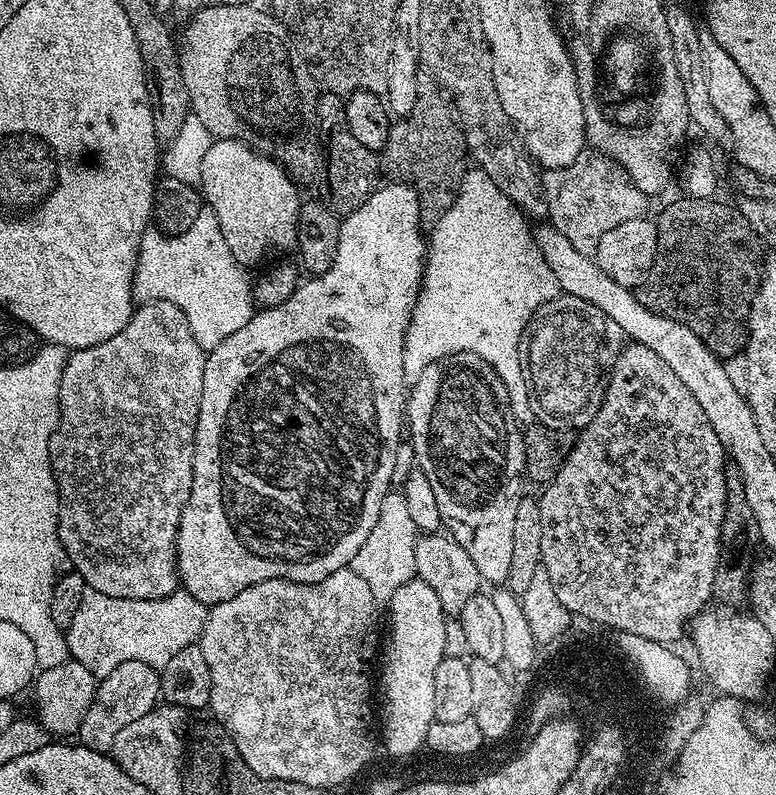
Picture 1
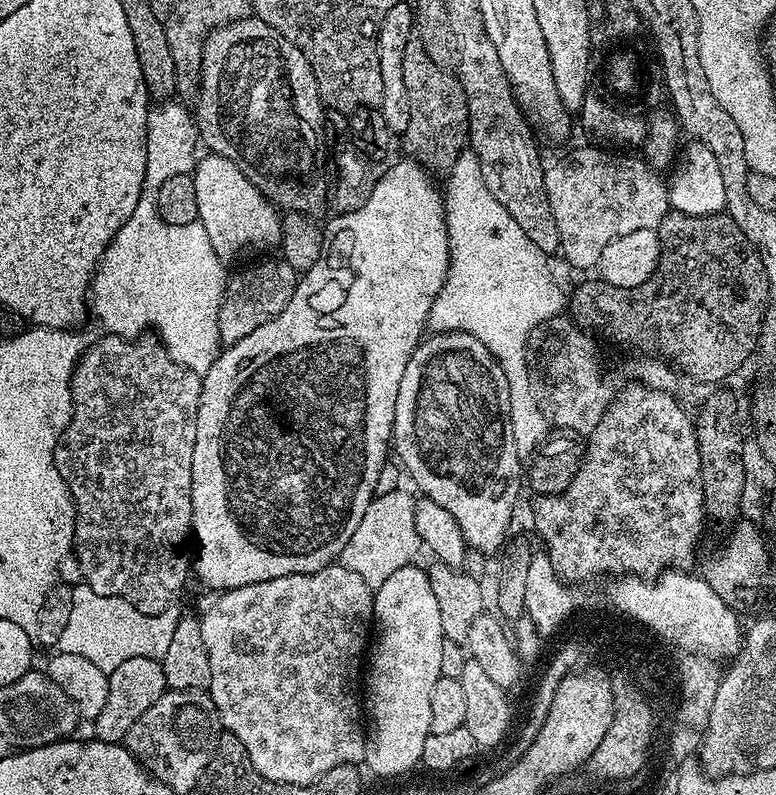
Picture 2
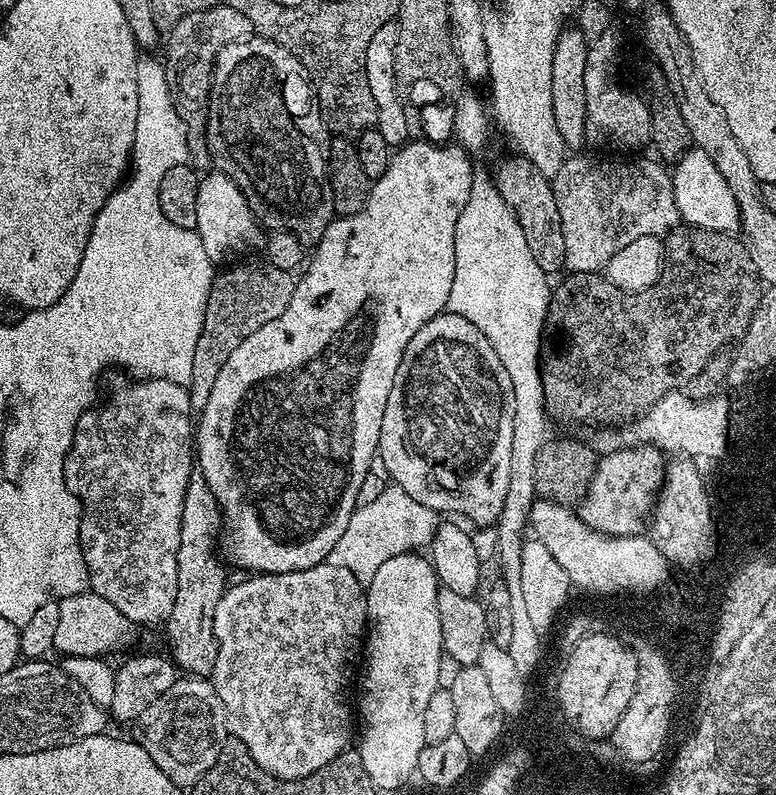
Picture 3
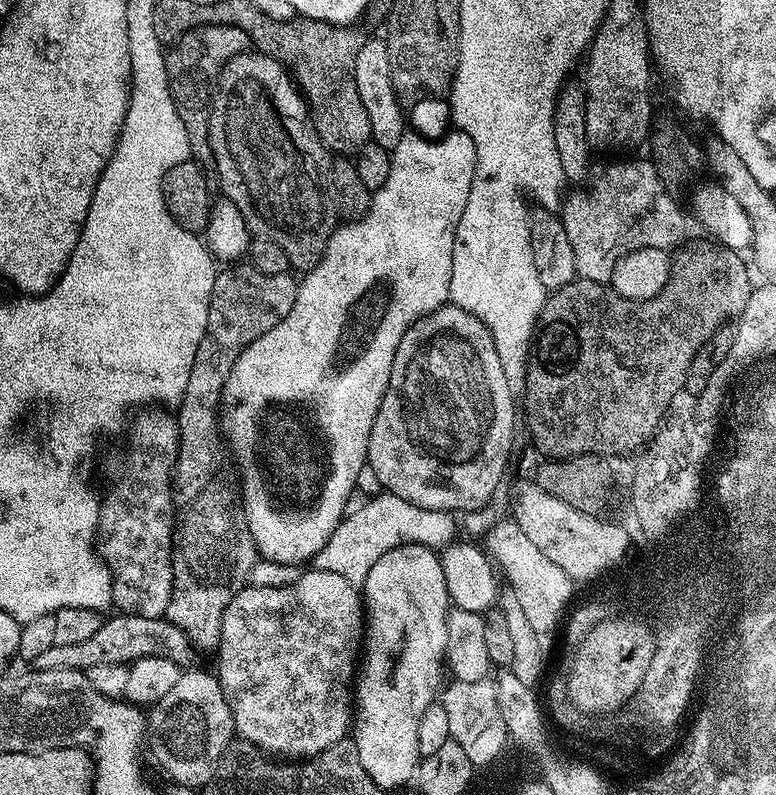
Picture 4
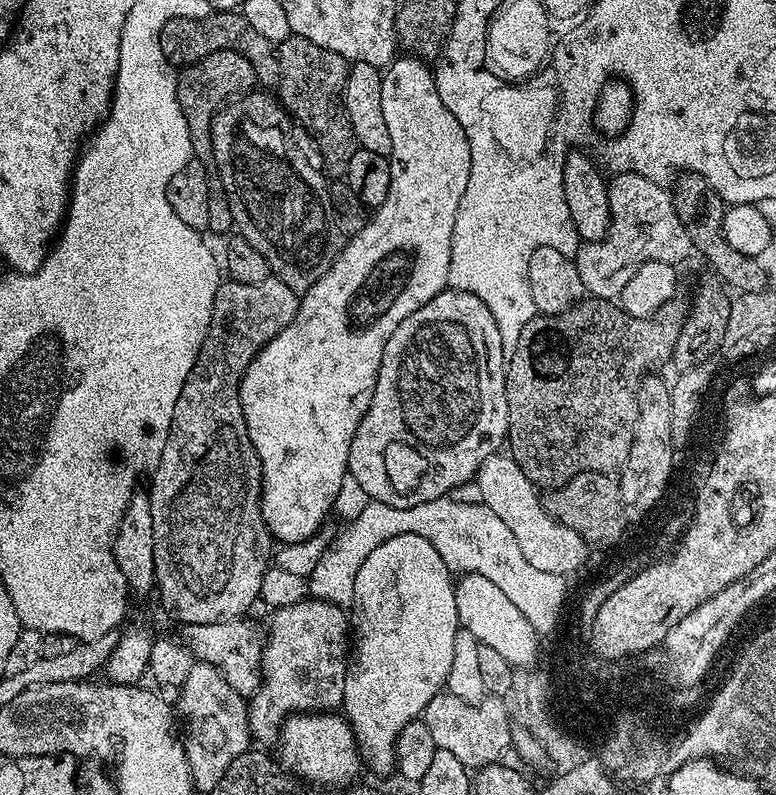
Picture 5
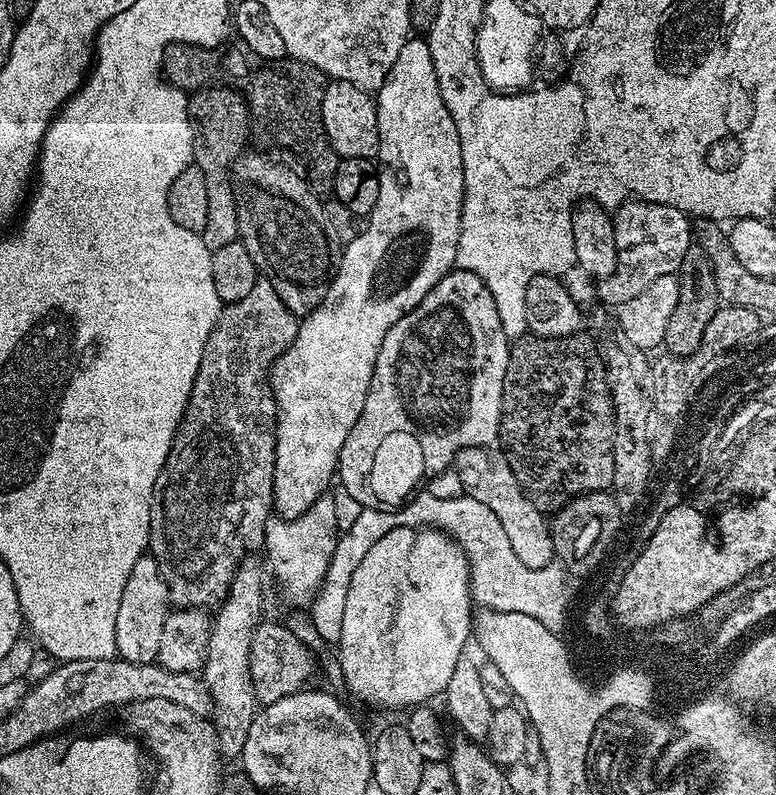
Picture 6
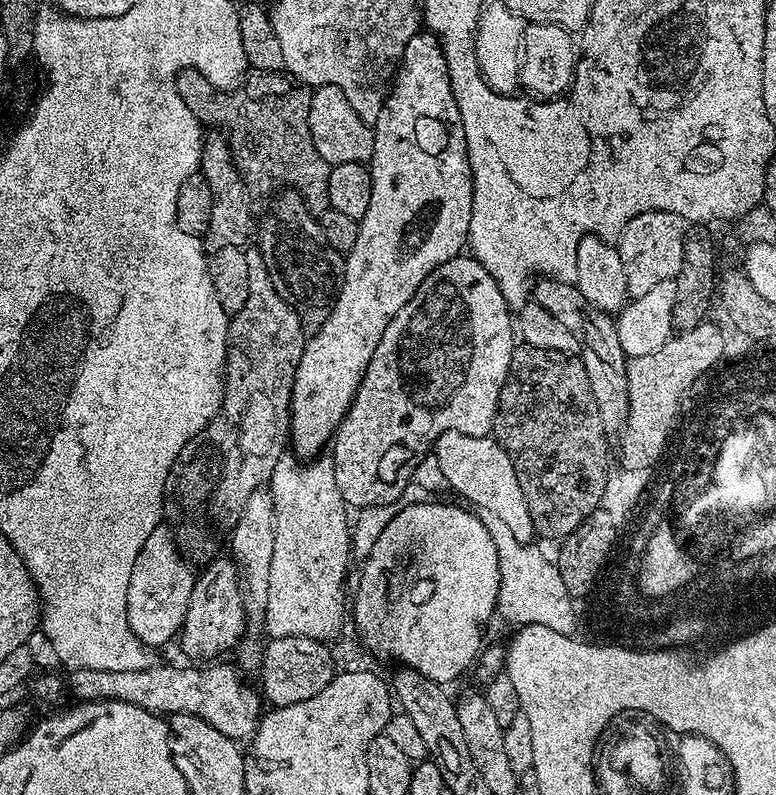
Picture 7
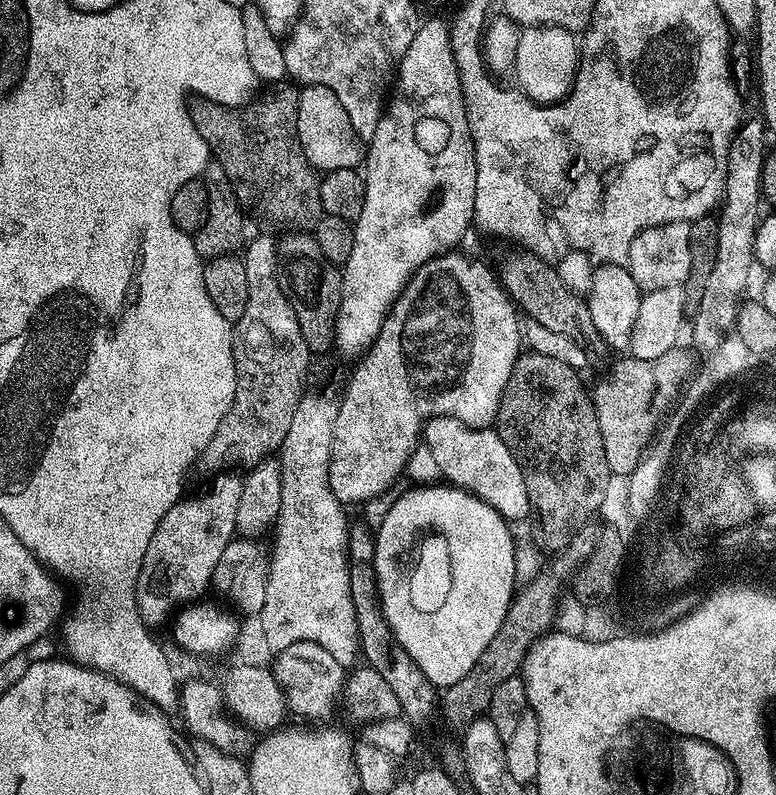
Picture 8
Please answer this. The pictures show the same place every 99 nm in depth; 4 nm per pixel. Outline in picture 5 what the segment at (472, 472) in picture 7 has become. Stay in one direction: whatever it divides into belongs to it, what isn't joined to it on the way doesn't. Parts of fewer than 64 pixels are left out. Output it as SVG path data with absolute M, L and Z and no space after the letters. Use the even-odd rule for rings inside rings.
M499 452L488 458L479 468L474 481L480 486L482 503L497 514L506 526L512 528L513 536L518 538L524 554L534 566L542 568L548 574L564 577L564 570L580 564L580 560L584 558L582 542L572 532L550 522L538 510L538 504L534 500L534 494L538 490L522 473L521 467L512 460L511 455Z

